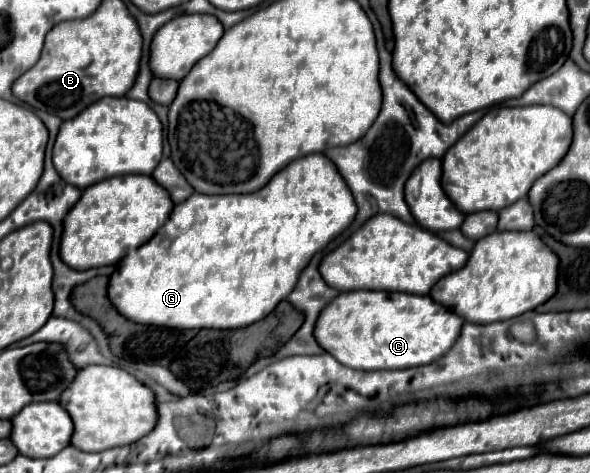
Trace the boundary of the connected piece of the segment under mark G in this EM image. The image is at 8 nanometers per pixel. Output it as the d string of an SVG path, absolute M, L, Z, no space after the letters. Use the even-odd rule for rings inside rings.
M323 153L307 155L291 161L255 193L225 197L193 193L189 201L173 207L169 221L141 249L125 253L117 263L109 277L109 301L133 323L167 329L239 329L261 321L293 291L309 257L343 233L357 213L353 195L335 169Z

